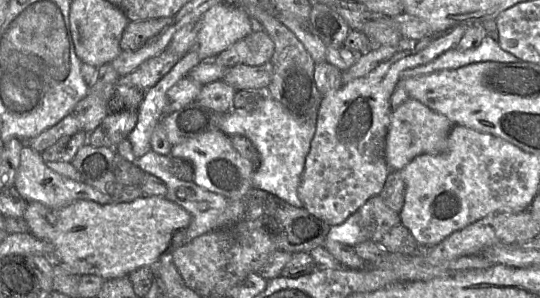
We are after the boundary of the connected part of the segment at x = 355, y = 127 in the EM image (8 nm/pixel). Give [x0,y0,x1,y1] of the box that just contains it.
[298,25,469,226]

